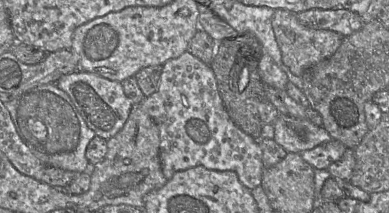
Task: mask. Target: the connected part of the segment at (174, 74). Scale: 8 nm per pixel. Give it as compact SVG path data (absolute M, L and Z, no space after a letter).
M189 51L168 60L162 65L158 89L145 97L140 106L158 126L160 161L167 180L178 171L202 165L236 172L250 190L261 186L264 166L259 140L242 131L228 115L209 64Z

